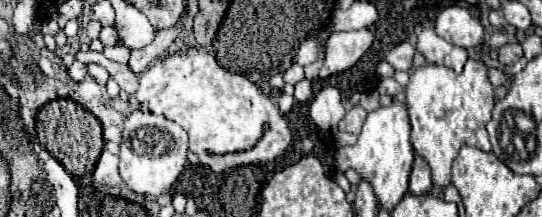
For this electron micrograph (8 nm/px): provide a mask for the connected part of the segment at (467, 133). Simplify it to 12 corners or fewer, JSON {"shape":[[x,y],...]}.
{"shape":[[486,64],[410,74],[412,146],[450,184],[460,146],[490,152]]}

